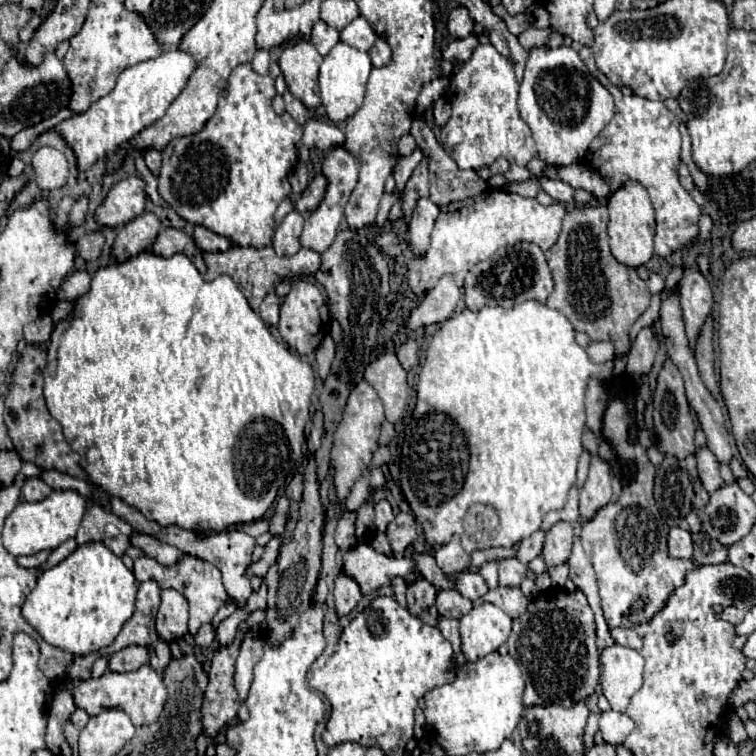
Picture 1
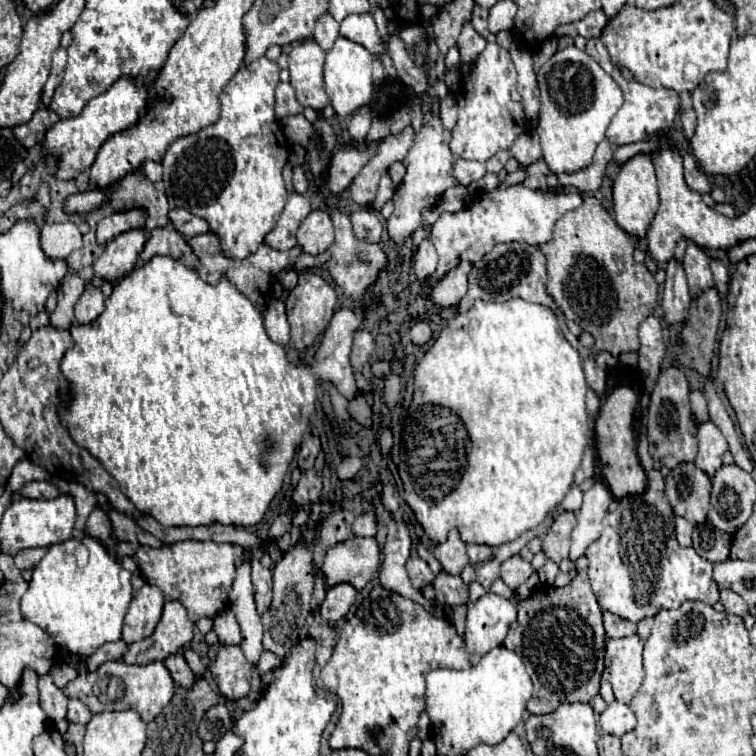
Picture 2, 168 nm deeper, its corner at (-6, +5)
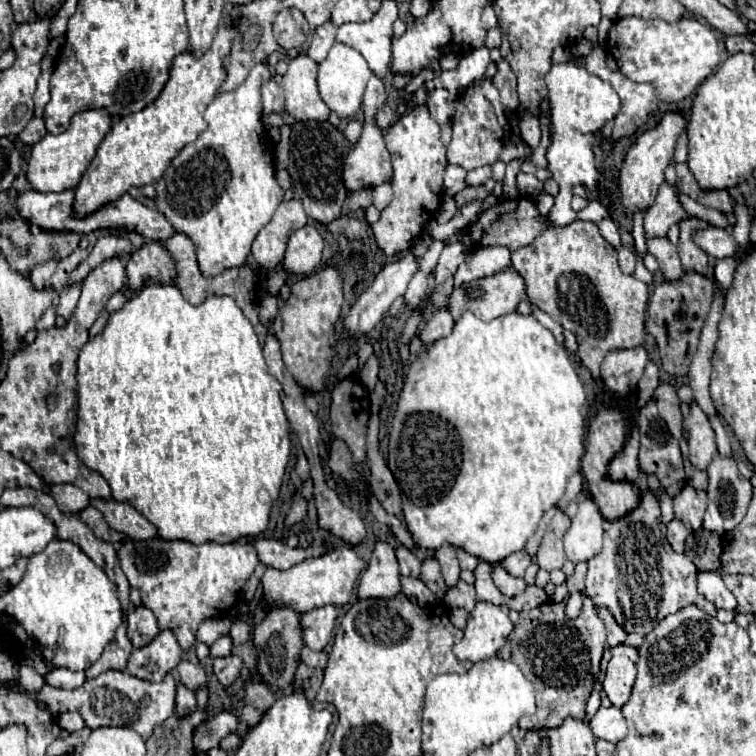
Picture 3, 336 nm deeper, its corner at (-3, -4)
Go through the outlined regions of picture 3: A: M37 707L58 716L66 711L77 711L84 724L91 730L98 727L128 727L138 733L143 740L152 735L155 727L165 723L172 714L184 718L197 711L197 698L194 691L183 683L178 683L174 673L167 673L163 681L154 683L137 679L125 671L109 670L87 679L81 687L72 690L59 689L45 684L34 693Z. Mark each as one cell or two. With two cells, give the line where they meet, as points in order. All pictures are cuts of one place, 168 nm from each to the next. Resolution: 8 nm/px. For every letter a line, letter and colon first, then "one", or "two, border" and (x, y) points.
A: two, border (178, 683), (174, 697), (175, 713)

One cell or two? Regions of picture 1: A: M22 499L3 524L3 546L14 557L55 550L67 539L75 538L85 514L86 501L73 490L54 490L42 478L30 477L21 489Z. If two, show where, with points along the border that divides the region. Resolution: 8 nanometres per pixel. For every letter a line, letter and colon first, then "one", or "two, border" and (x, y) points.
A: two, border (53, 489), (40, 500), (27, 501), (22, 499)

